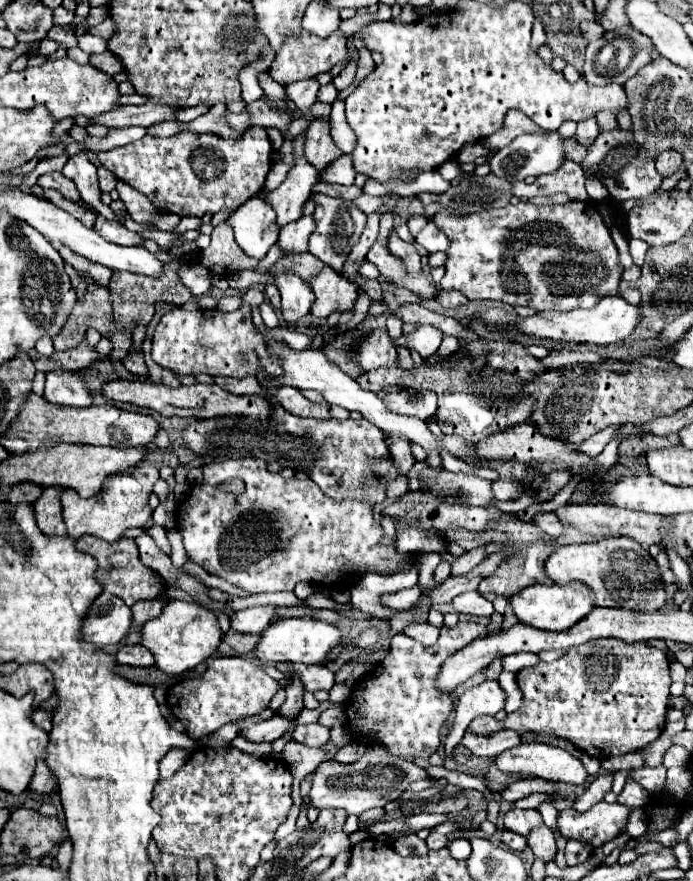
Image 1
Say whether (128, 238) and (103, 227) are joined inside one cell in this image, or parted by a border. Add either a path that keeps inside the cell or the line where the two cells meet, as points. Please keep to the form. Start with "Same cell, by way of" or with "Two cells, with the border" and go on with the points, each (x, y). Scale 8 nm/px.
Same cell, by way of (116, 230)

